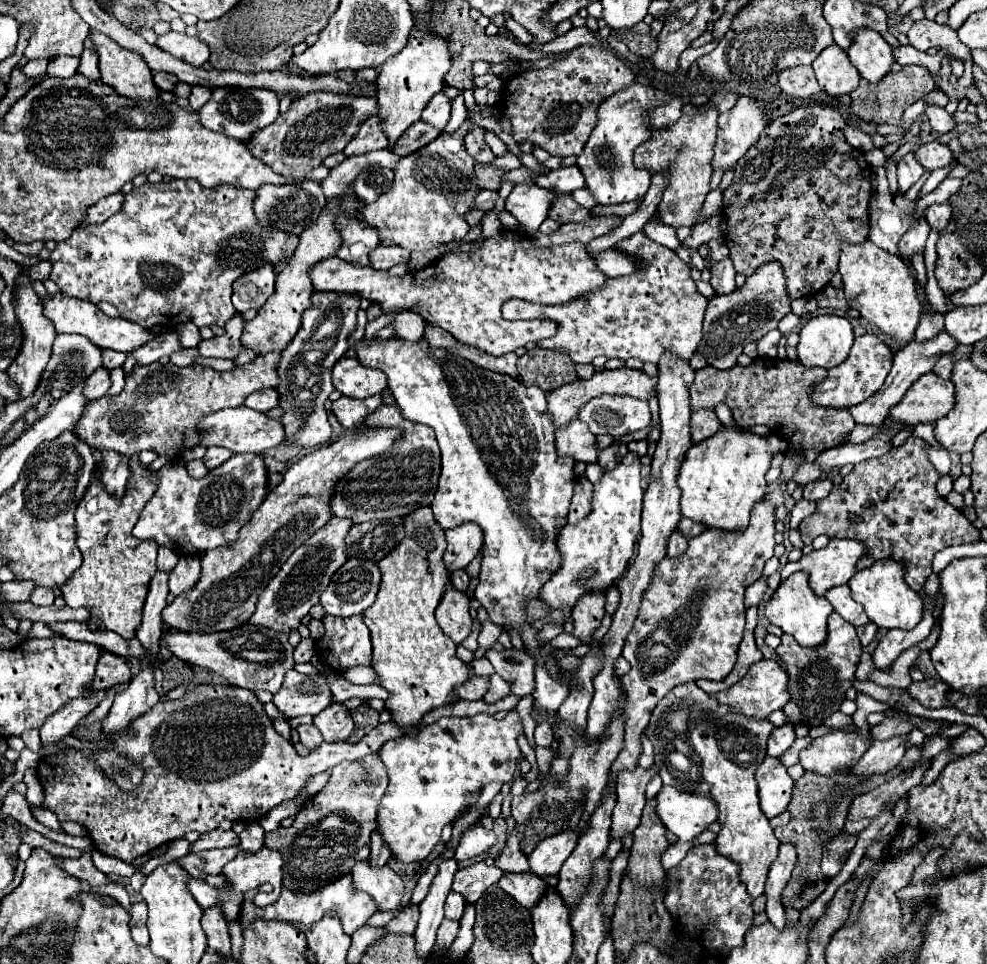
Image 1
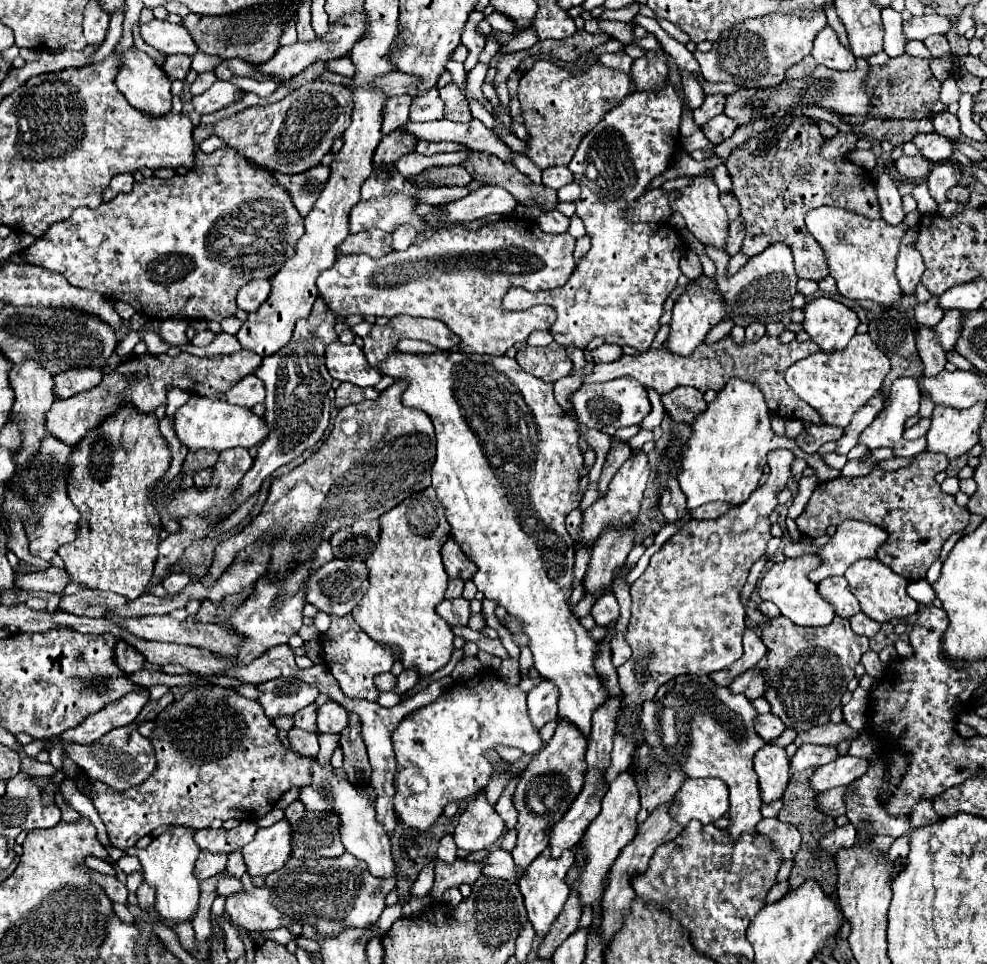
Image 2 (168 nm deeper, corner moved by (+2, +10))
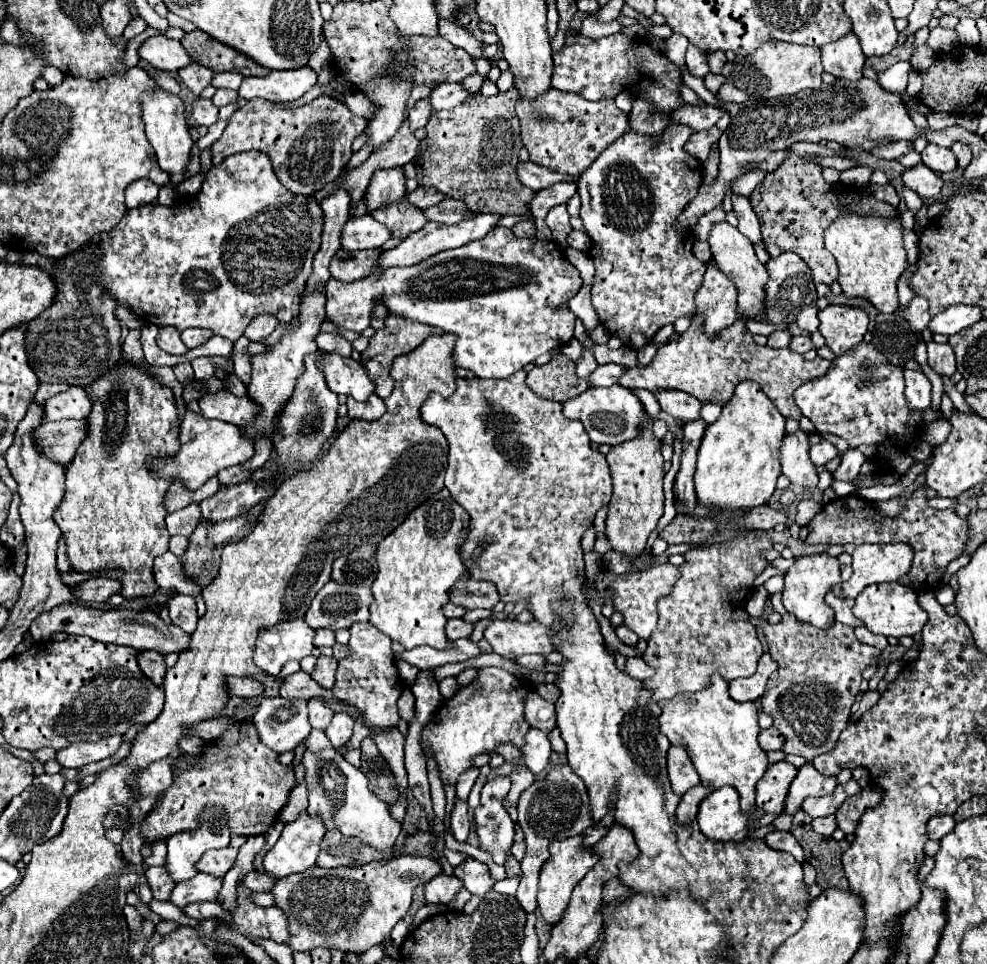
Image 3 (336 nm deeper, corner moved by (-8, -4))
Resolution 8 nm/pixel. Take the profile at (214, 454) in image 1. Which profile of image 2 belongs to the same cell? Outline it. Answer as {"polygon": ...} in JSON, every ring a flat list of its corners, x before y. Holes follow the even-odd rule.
{"polygon":[[191,451,191,453,187,453,187,457,185,457,183,471,185,471,185,473,191,473,191,471,195,471,195,469,213,467,215,461,217,461,217,457,219,457,217,451]]}

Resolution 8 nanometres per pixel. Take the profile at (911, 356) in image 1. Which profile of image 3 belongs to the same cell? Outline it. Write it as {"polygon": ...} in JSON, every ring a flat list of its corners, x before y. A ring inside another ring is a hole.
{"polygon":[[849,449,841,457,841,465,833,471,833,479,837,481,853,481,859,475,859,469,863,465,865,455,859,449]]}

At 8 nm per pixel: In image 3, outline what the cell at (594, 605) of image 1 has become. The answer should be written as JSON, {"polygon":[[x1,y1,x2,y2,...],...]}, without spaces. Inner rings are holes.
{"polygon":[[653,419,639,427,639,435,627,443,613,445,607,453,613,479,613,497,609,501,607,515,607,539,615,551,625,553,627,557,637,557,645,551,651,531,657,527,657,521,663,515,663,457,661,441,653,435]]}

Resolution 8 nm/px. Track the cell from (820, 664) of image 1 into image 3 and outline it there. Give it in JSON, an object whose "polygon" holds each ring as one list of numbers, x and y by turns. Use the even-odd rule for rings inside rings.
{"polygon":[[791,613,783,615,777,625,769,625,756,617,749,617,749,621,765,631,769,653,779,663,779,669,769,677,761,707,773,717,773,727,785,737,783,751,787,755,801,755,811,763,837,743,839,733,847,727,851,717,851,705,855,703,863,679,861,673,865,667,877,665,881,651,861,643,853,627,837,621,827,629,801,623]]}

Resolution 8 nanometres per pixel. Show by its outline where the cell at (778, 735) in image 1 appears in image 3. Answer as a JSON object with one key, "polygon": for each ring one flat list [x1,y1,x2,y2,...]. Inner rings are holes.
{"polygon":[[775,727,763,729,759,735,759,745,763,751,777,751,783,747,783,735,779,735,779,731,775,731]]}

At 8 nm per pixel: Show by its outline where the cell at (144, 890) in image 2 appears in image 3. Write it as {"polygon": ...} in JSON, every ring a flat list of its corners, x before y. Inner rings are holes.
{"polygon":[[165,865,163,867,149,867,147,869,147,881,149,881,153,897,159,901,167,901,173,887,175,887,175,881,171,879]]}

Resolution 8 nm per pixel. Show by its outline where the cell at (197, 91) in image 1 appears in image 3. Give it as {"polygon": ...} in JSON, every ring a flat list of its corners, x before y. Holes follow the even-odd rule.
{"polygon":[[219,89,219,91,215,93,215,97,213,97,213,103,215,103,217,107,223,107,223,105,229,105,229,103,235,103,237,99,239,99,237,91,231,91,231,89]]}

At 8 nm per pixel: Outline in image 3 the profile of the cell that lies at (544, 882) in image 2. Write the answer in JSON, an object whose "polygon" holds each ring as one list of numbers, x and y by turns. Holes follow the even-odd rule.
{"polygon":[[575,835,575,837,567,837,563,841,553,841,549,845,549,859,543,863,541,867,541,873,539,873,539,893,537,893,537,903,541,907,541,913,543,917,555,925,569,899,571,899,571,893,575,889,575,885,587,875,587,871,599,861,599,855,591,849,591,847,583,847,583,835]]}

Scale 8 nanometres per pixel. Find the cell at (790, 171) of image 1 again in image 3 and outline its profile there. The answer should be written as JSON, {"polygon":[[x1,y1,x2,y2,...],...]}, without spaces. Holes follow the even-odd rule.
{"polygon":[[811,155,787,157,777,171,767,173,765,181,751,193,751,205,757,213,757,219,761,223,763,243,771,257,781,255,783,251,799,253,799,257,805,259,805,263,813,271,815,283,827,283,831,285,837,279,837,263,835,257,825,251,823,247,823,231,841,215,847,211,865,213,865,215,893,215,897,209,875,201,873,197,863,195,861,199,855,199,851,205,843,207,839,203,839,189,835,185,829,185,821,177,821,165,813,161]]}

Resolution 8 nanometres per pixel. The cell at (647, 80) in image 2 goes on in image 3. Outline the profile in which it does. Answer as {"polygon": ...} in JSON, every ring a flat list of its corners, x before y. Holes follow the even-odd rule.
{"polygon":[[635,99,629,115,631,131,639,135,659,135,667,127,667,115,655,115,655,109,645,99]]}

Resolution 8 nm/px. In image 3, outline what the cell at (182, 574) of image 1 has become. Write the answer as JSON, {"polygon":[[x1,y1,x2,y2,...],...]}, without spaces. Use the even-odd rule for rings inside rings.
{"polygon":[[177,593,169,599,167,609,169,609,169,617,171,617,173,625,181,627,187,633,193,633,197,629,199,615,197,615,197,605,195,605,193,597]]}

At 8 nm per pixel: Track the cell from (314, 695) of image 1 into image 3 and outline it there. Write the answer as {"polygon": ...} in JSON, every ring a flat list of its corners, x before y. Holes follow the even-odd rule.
{"polygon":[[283,697,263,699,253,717,253,725,259,739,273,751,293,751,311,733,307,701,289,701]]}

